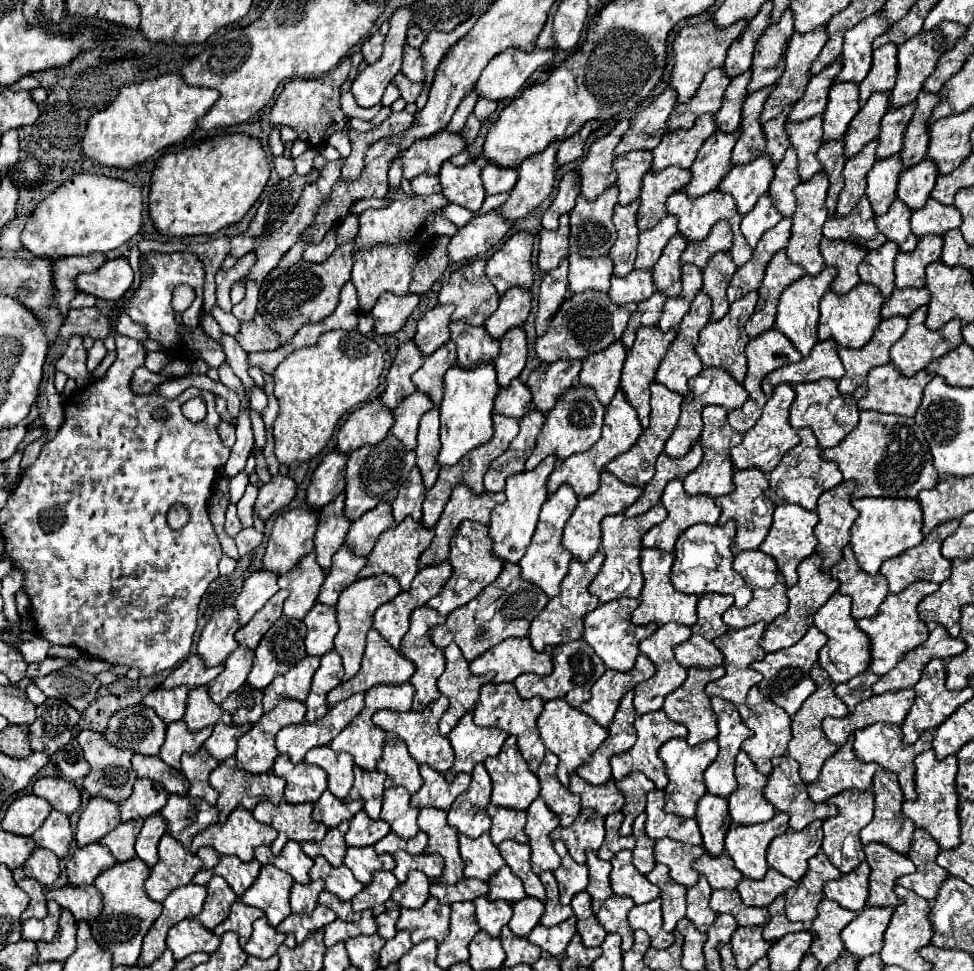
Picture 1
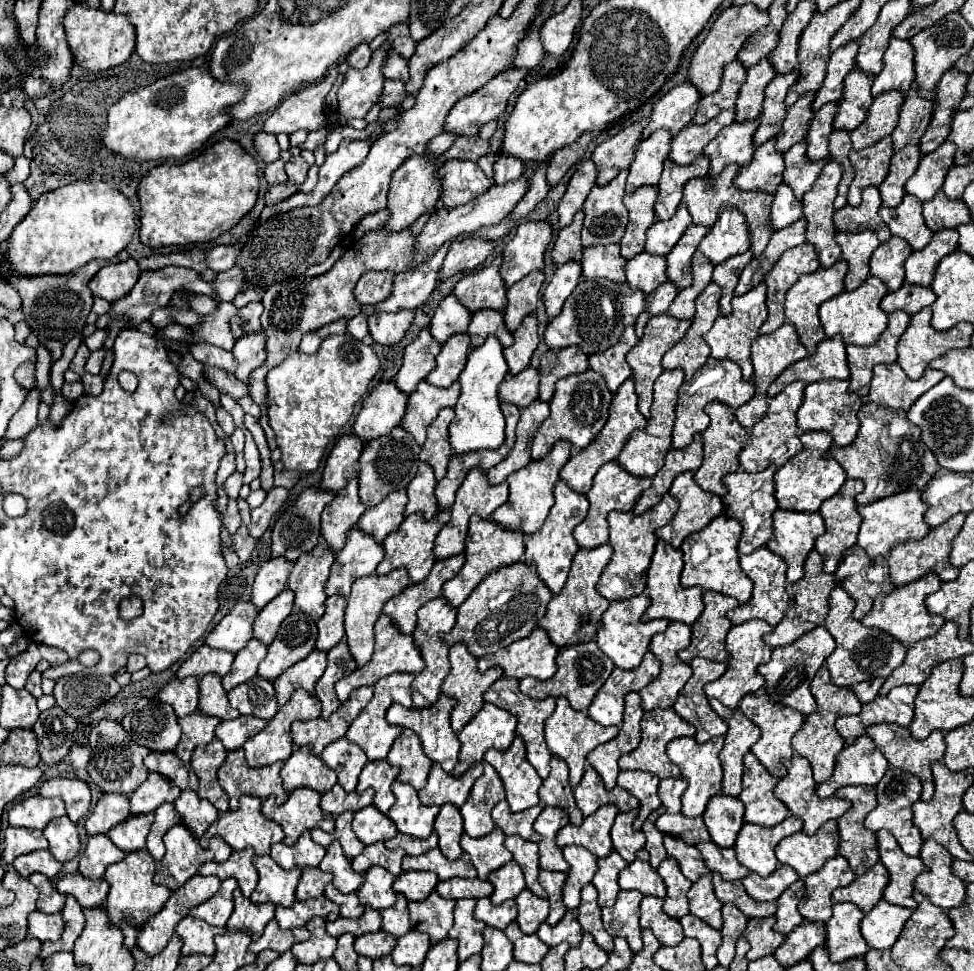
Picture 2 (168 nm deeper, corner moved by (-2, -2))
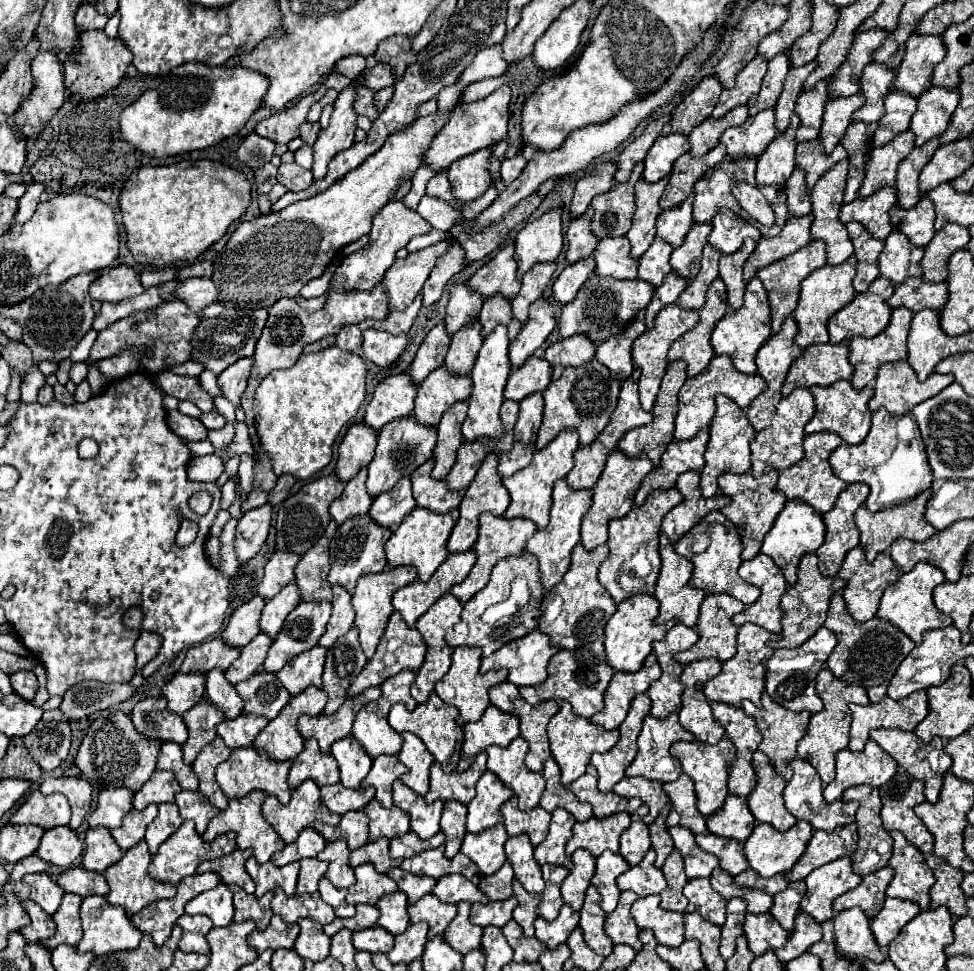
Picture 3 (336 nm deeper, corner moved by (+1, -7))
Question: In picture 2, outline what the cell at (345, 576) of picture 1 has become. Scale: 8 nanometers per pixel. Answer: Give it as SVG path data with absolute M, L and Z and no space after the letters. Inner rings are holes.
M351 529L347 535L345 547L335 555L335 563L331 565L331 575L329 575L329 581L325 585L325 593L349 597L349 589L351 589L353 581L371 575L375 571L375 567L381 563L381 559L383 559L383 547L379 543L375 545L375 541L371 541L371 537L361 533L359 529Z

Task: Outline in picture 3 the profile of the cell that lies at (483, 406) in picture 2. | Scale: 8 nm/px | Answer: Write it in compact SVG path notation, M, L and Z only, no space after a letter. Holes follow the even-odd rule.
M496 326L492 330L492 334L488 334L488 338L484 340L482 348L480 348L480 354L476 358L476 364L470 372L472 380L474 380L474 386L472 386L472 396L468 400L468 416L462 424L462 434L464 434L464 440L472 442L472 440L478 440L478 438L498 438L502 434L502 422L500 422L500 416L498 416L498 410L504 402L504 386L506 386L506 378L510 374L510 362L508 362L508 346L510 346L510 340L508 340L508 330L506 326Z

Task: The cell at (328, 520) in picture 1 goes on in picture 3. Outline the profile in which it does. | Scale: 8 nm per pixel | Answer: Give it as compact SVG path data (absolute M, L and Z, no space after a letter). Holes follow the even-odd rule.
M362 468L358 472L356 478L352 478L342 496L336 498L330 506L330 516L336 520L336 522L344 522L352 516L358 516L358 514L366 514L374 502L374 498L366 492L366 476L368 476L368 470Z

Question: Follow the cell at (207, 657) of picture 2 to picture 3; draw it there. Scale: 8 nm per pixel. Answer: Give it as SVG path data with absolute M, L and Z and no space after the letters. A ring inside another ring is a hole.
M214 636L206 642L202 642L200 646L192 646L188 650L180 672L184 672L184 674L190 674L190 672L206 674L212 668L226 670L238 656L240 656L238 648L232 648L220 636Z

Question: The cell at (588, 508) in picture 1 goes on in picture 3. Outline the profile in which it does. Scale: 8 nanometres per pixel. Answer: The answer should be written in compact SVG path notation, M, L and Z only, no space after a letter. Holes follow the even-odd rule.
M614 450L610 454L600 480L594 486L592 508L586 512L586 516L582 520L582 544L586 546L586 550L592 550L592 548L596 548L600 544L606 544L610 518L622 518L622 516L626 516L630 512L630 508L634 506L634 494L636 494L640 482L644 480L644 476L652 468L654 468L654 464L648 458L644 458L644 454L640 454L636 458L628 458L620 450Z

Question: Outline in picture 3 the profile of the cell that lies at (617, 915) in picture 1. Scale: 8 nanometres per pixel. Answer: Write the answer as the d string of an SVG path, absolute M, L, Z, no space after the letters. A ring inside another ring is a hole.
M630 890L628 892L622 892L616 910L606 916L604 930L612 938L614 944L628 944L628 946L632 946L634 950L640 952L642 950L642 942L638 938L640 928L636 926L634 918L630 916L630 906L632 906L632 902L636 898L638 896L634 892L630 892Z

